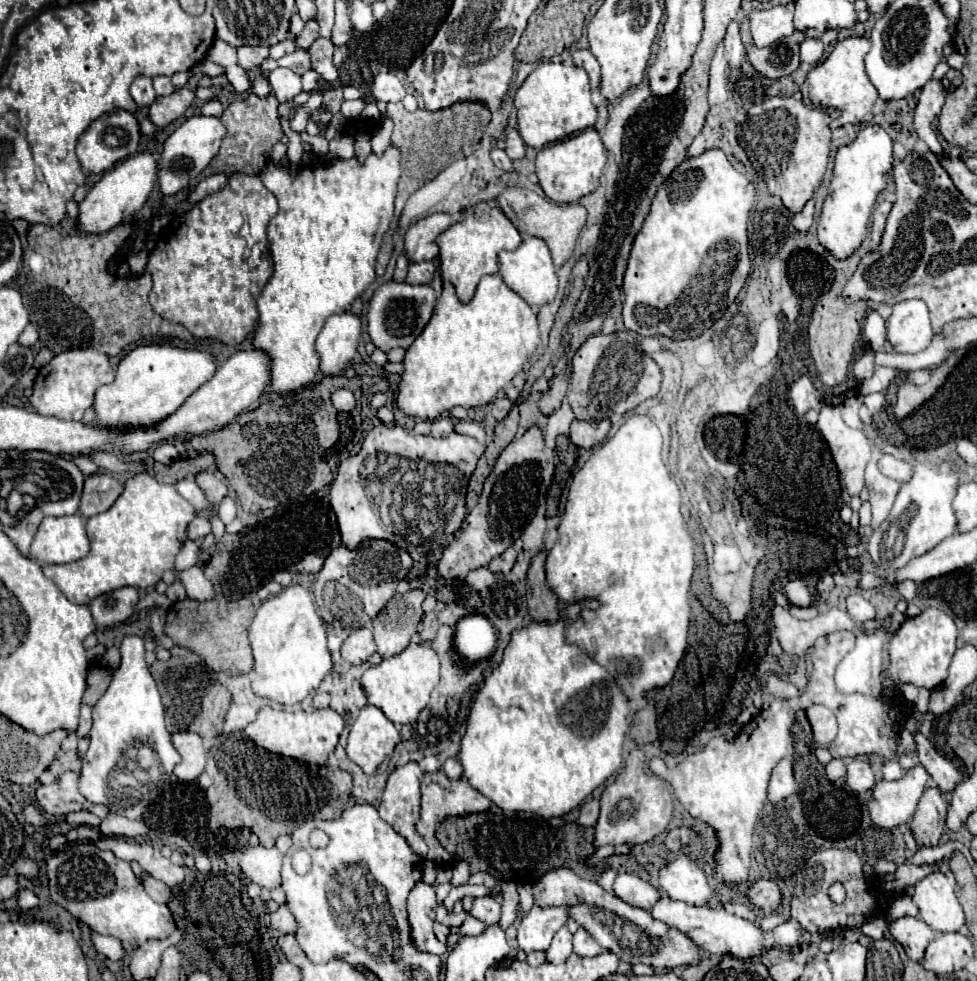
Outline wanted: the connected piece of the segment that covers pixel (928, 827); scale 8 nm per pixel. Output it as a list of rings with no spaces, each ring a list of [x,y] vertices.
[[[928,788],[914,812],[910,828],[918,846],[936,846],[944,832],[948,800],[938,788]]]

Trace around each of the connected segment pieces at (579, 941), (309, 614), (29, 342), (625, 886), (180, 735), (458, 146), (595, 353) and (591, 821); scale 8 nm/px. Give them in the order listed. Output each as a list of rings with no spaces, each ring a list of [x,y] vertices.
[[[578,928],[578,932],[574,934],[574,952],[578,956],[598,956],[602,948],[582,928]]]
[[[288,586],[288,588],[284,588],[278,596],[264,600],[262,606],[258,608],[254,620],[252,620],[252,626],[250,626],[250,646],[252,646],[252,652],[254,652],[254,680],[252,680],[252,688],[254,688],[254,692],[256,692],[258,696],[268,700],[268,704],[265,704],[264,706],[270,706],[270,708],[274,708],[274,710],[304,710],[304,712],[314,712],[314,710],[318,710],[313,709],[311,707],[312,702],[305,701],[305,698],[310,692],[314,692],[314,690],[322,684],[322,681],[324,681],[324,687],[326,687],[328,678],[332,678],[326,676],[332,674],[333,661],[332,656],[330,656],[330,650],[328,650],[328,646],[326,646],[326,630],[324,630],[324,622],[322,622],[322,618],[320,618],[318,612],[316,612],[314,596],[312,596],[310,590],[306,590],[306,588],[302,588],[302,586]]]
[[[28,324],[28,326],[24,328],[24,332],[20,334],[20,338],[18,338],[18,344],[20,344],[20,346],[26,346],[26,348],[32,348],[32,346],[36,344],[36,340],[38,340],[38,336],[36,336],[36,326]]]
[[[618,874],[612,890],[616,896],[620,896],[620,900],[644,910],[650,910],[662,896],[660,890],[656,890],[650,882],[638,878],[636,874]]]
[[[176,732],[172,734],[172,744],[182,756],[182,762],[174,766],[174,774],[178,776],[178,780],[196,780],[206,766],[206,750],[202,738],[192,732]]]
[[[464,100],[464,102],[456,102],[448,108],[436,110],[436,112],[428,112],[422,108],[416,108],[414,112],[406,112],[400,102],[394,102],[394,104],[386,106],[386,114],[394,122],[390,146],[396,146],[400,150],[400,156],[402,156],[400,158],[402,176],[398,180],[394,222],[390,224],[390,230],[384,234],[384,240],[392,240],[392,234],[396,232],[396,226],[398,226],[398,216],[400,216],[406,200],[418,188],[422,188],[428,180],[436,178],[446,166],[450,166],[458,158],[462,158],[464,144],[470,144],[470,148],[474,150],[474,144],[480,140],[480,136],[484,134],[486,126],[490,122],[490,110],[484,102]]]
[[[594,334],[574,354],[568,402],[578,420],[602,420],[612,414],[626,414],[642,400],[654,398],[660,390],[660,382],[660,366],[646,352],[642,352],[634,334]]]
[[[590,798],[582,808],[580,808],[580,818],[578,818],[578,824],[582,826],[594,826],[596,820],[598,820],[598,814],[600,814],[600,802]]]

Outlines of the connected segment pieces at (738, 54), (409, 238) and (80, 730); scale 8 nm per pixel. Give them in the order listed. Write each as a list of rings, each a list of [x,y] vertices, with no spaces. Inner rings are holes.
[[[732,22],[728,26],[728,32],[726,32],[726,38],[724,38],[724,58],[726,62],[732,66],[732,68],[740,68],[742,62],[746,60],[746,50],[742,46],[742,40],[740,40],[740,26],[736,22]]]
[[[430,214],[412,224],[404,236],[404,254],[410,262],[434,260],[438,256],[436,238],[452,224],[448,214]]]
[[[82,706],[82,712],[80,712],[80,724],[76,728],[76,736],[78,738],[86,738],[90,728],[92,728],[92,708],[90,706]]]

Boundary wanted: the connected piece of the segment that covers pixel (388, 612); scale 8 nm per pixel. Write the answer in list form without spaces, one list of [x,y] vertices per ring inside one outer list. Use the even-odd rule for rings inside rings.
[[[422,590],[396,594],[372,622],[374,640],[382,658],[400,654],[412,640],[418,622],[422,620]]]

